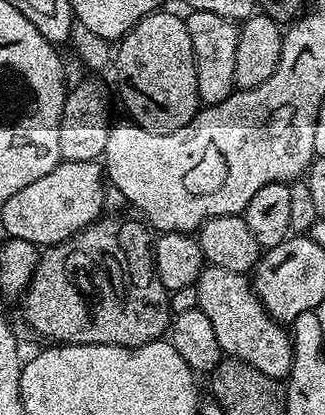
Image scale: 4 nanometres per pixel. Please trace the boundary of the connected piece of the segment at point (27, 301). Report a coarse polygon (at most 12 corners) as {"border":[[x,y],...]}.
{"border":[[142,221],[38,255],[23,318],[68,346],[143,346],[173,317]]}

